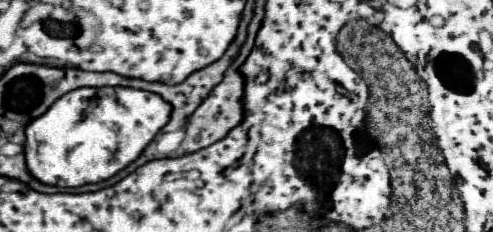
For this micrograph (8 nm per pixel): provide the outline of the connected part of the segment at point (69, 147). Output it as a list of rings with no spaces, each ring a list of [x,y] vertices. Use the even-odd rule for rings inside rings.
[[[76,88],[26,128],[26,164],[42,184],[76,188],[102,182],[134,162],[170,120],[168,102],[134,88]],[[138,108],[138,110],[136,110]]]

